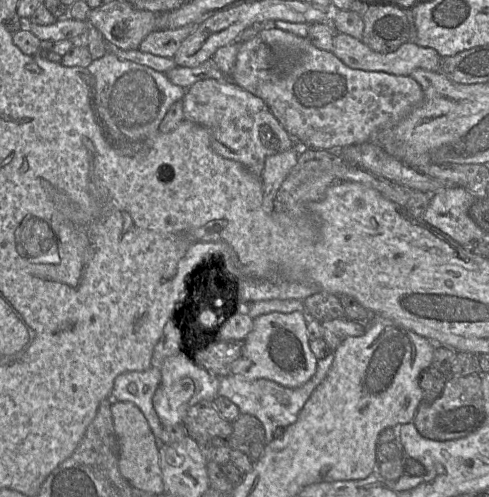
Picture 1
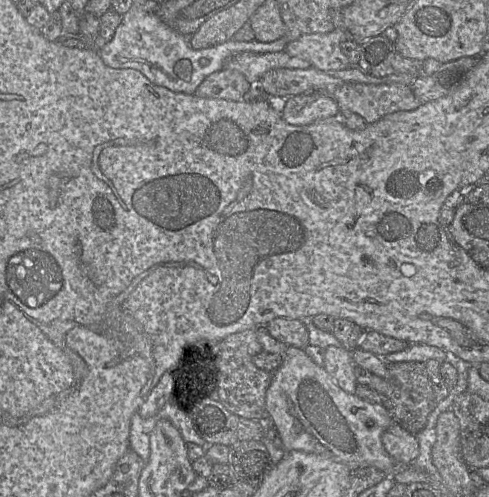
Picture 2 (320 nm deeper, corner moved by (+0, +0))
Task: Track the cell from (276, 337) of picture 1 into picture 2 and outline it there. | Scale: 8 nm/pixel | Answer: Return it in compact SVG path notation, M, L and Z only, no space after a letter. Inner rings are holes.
M288 346L282 364L272 373L272 380L266 392L268 423L276 427L285 452L303 451L333 458L346 465L351 471L375 467L392 477L400 466L387 453L382 435L394 422L381 404L370 403L342 390L323 366L318 366L303 349Z

